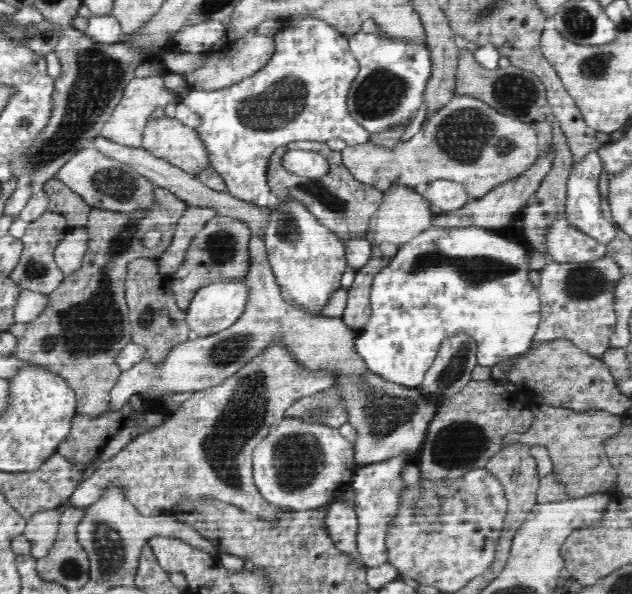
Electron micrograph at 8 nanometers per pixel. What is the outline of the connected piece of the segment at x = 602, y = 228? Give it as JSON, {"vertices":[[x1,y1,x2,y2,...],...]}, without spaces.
{"vertices":[[597,150,591,151,581,162,573,163,566,186,568,195,564,211,566,212,567,223,571,227,577,227,585,235,590,235,593,239,606,246,614,238,615,228,603,218,600,210,599,176,603,167]]}

